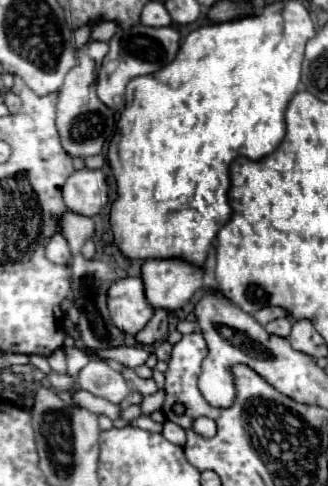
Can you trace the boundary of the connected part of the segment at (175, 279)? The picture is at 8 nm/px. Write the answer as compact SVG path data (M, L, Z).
M147 260L141 268L143 286L151 308L179 310L203 286L205 270L185 260Z

